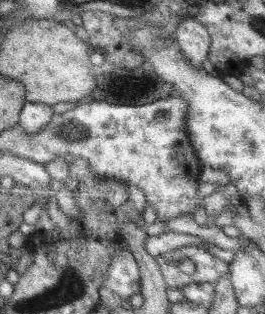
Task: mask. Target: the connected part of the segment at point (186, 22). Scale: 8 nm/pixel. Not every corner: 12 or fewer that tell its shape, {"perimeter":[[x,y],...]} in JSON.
{"perimeter":[[193,17],[177,23],[174,42],[186,63],[203,68],[210,36]]}

